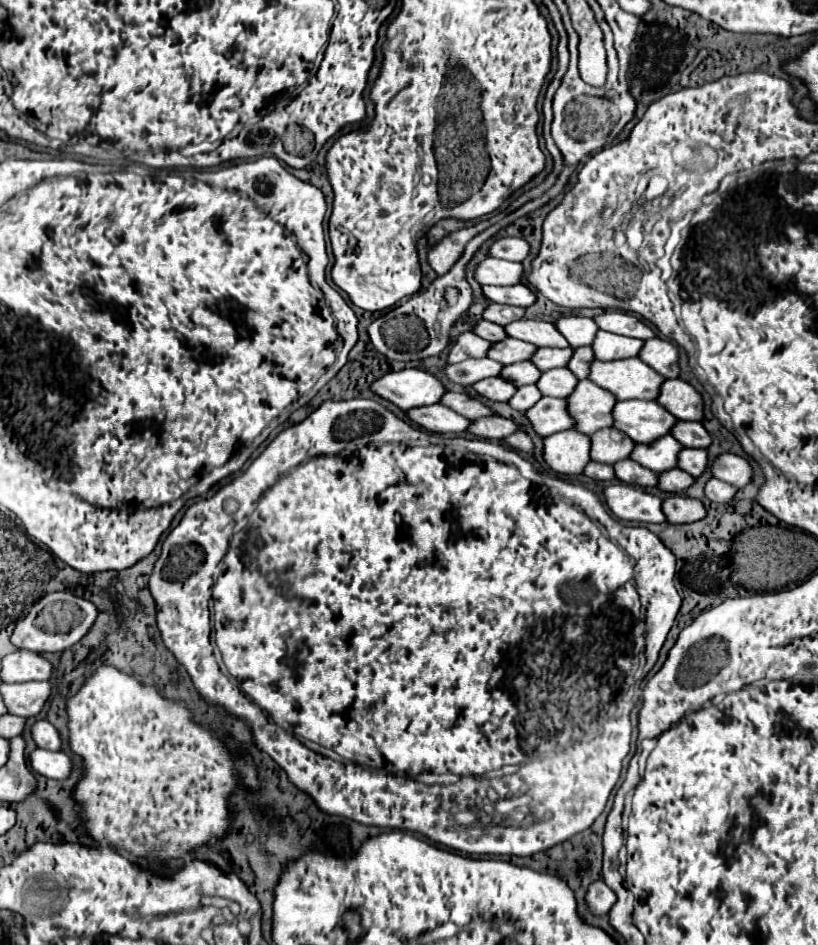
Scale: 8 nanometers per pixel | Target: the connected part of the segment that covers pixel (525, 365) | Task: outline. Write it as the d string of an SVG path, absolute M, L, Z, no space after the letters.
M521 361L521 363L513 363L513 365L503 367L501 377L511 381L517 387L523 387L523 385L535 385L537 379L541 377L541 371L539 371L539 367L533 367L533 363Z

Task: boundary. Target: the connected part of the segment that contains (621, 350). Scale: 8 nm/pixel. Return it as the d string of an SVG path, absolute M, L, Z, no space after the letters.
M599 331L593 343L593 351L599 361L615 361L627 357L639 357L641 345L645 345L645 341L641 339L629 339L623 335Z

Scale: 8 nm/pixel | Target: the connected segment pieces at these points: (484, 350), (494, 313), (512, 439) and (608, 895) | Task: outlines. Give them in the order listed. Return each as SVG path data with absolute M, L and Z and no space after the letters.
M463 333L457 341L453 341L449 349L449 363L461 363L465 359L483 359L489 353L489 343L487 339L481 339L479 335L473 333Z
M493 303L485 309L483 313L483 319L487 321L493 321L497 325L509 325L517 319L523 319L525 317L525 309L523 307L515 307L515 305L499 305L499 303Z
M519 431L519 433L513 433L513 435L509 435L505 441L507 441L511 447L515 447L517 451L533 453L533 449L535 449L535 445L533 445L531 437L529 437L525 431Z
M599 879L599 881L595 881L595 883L589 885L589 891L587 891L587 905L589 905L589 909L591 909L595 915L609 913L609 909L613 907L615 901L617 901L615 891L609 889L603 879Z

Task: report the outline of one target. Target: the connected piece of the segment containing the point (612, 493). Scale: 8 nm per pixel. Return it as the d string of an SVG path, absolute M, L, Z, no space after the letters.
M617 483L605 487L605 503L615 517L635 523L665 523L665 513L661 511L661 499L657 495L645 493L639 487Z

